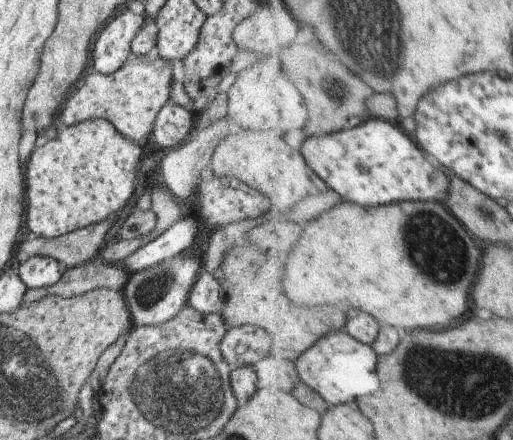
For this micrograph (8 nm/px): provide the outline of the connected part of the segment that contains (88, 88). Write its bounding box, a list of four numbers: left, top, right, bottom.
[59,54,171,145]

